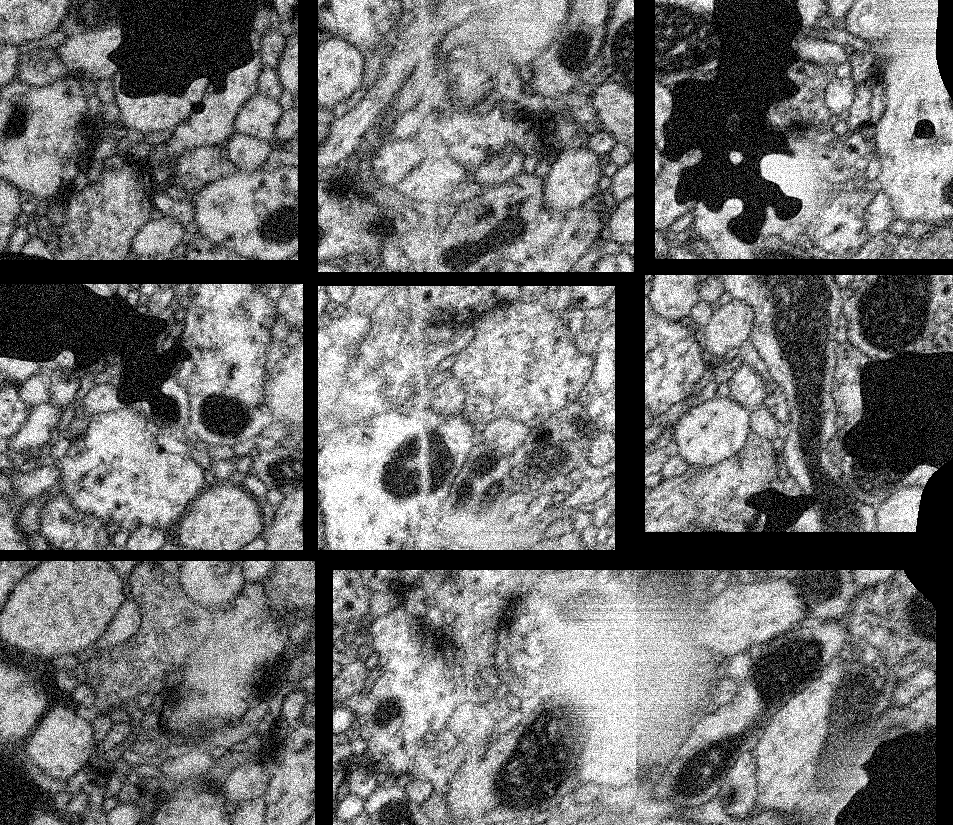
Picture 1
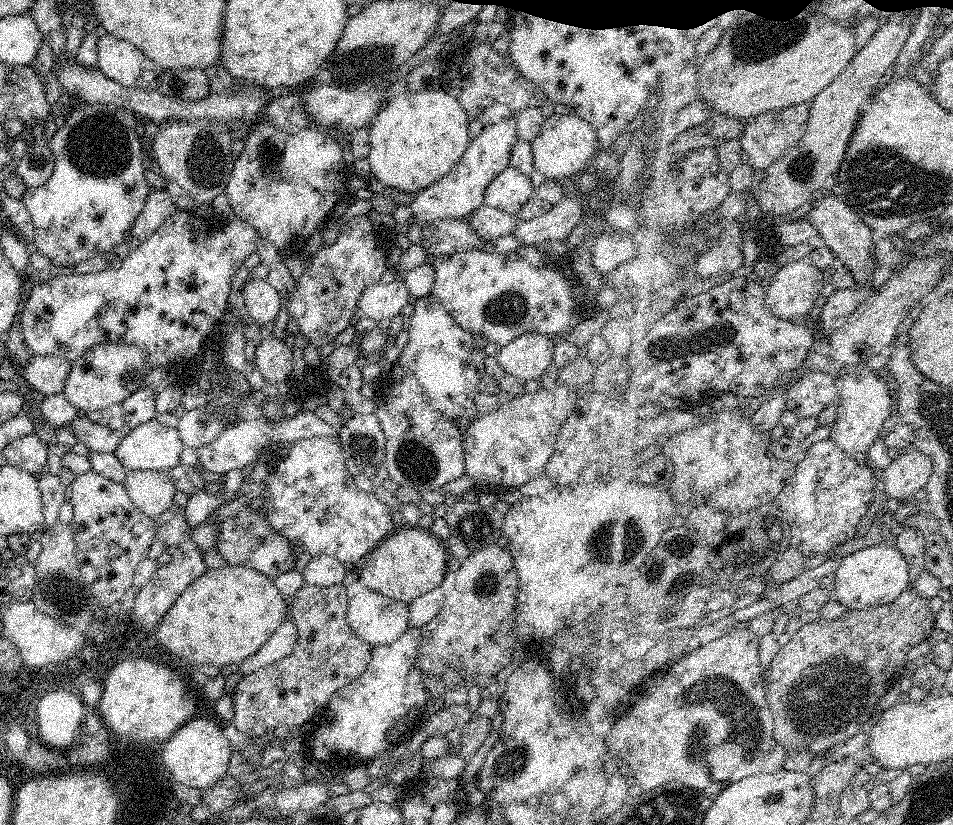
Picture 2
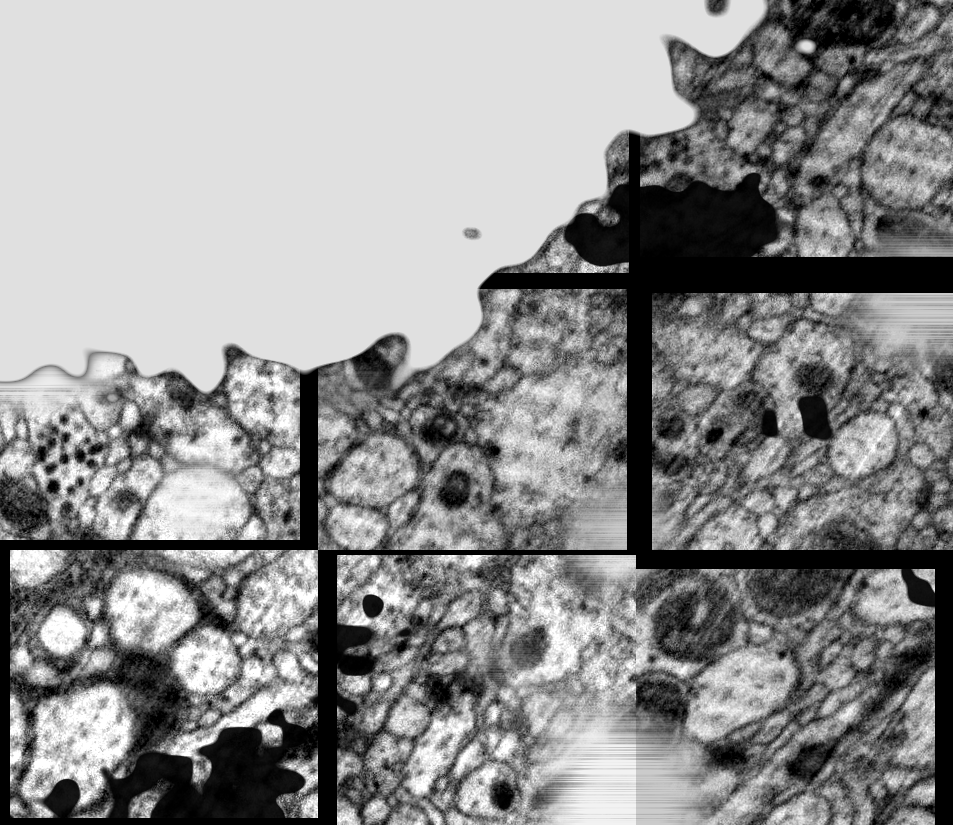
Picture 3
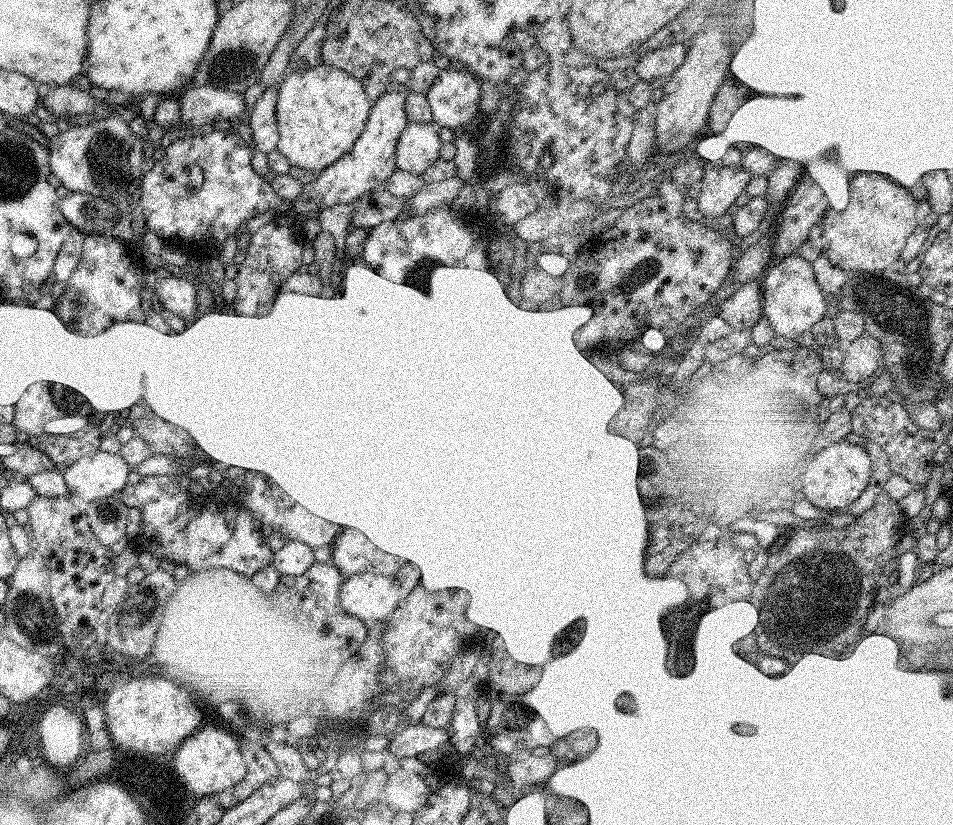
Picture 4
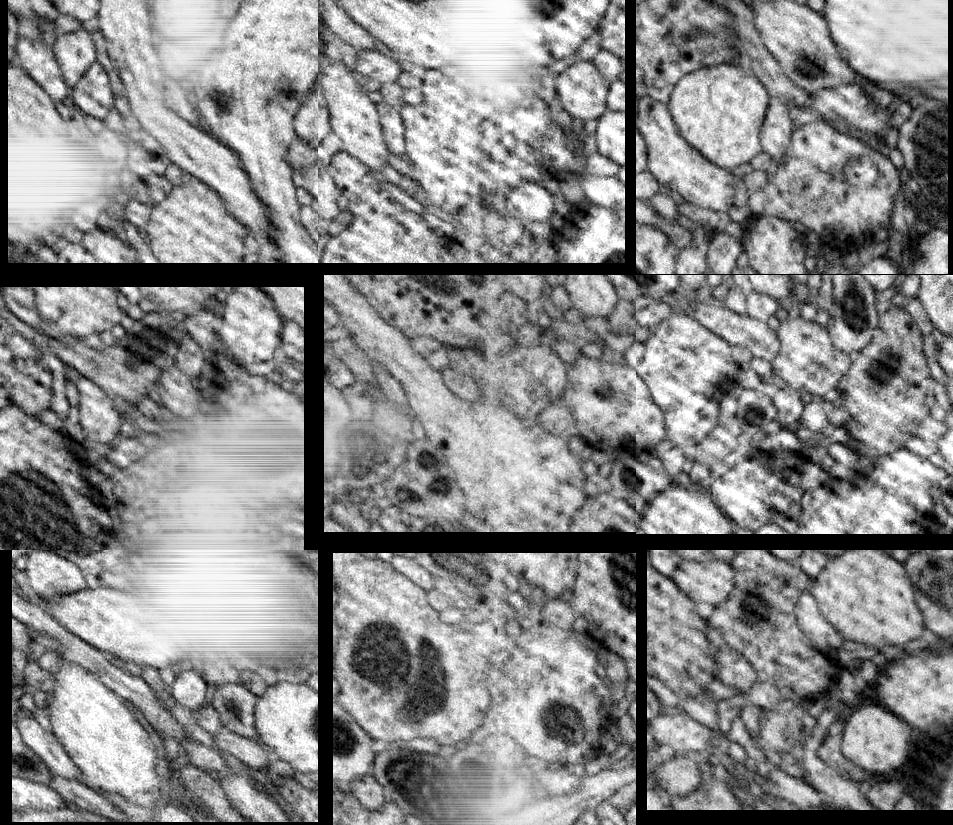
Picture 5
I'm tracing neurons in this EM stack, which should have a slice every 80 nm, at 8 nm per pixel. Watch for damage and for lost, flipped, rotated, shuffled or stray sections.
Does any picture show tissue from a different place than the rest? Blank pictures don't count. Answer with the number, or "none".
none

